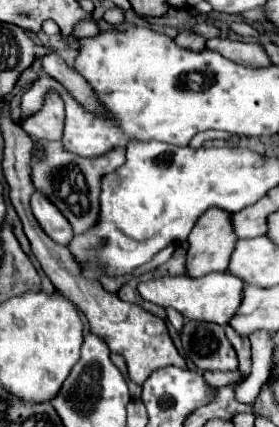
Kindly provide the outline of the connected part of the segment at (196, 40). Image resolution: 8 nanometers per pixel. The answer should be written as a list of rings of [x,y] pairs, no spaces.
[[[184,29],[184,31],[178,33],[174,43],[178,43],[178,47],[188,47],[188,51],[202,51],[206,39],[196,35],[196,33],[192,33],[192,31],[188,31],[188,29]]]

